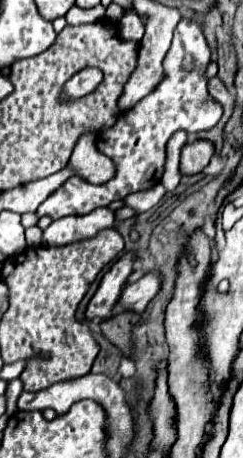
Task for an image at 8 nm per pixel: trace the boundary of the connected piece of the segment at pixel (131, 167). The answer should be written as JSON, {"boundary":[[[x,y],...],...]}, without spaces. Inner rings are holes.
{"boundary":[[[183,17],[173,33],[173,43],[163,59],[165,77],[159,87],[143,97],[133,109],[121,113],[113,129],[101,131],[97,137],[97,149],[111,157],[115,163],[115,177],[103,185],[91,185],[80,176],[67,179],[57,191],[53,191],[37,209],[37,215],[59,219],[65,215],[85,215],[97,207],[107,207],[111,201],[123,199],[129,193],[149,189],[159,183],[165,163],[165,145],[177,129],[185,129],[189,135],[211,129],[223,115],[223,107],[209,95],[207,79],[203,77],[209,63],[209,43],[203,35],[203,25],[195,19]]]}

